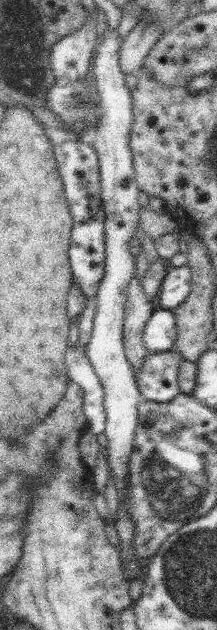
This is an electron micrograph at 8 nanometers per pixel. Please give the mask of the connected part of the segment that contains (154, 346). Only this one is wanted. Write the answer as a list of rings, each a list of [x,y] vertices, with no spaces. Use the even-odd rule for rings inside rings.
[[[156,307],[143,332],[143,341],[149,352],[166,352],[175,348],[177,326],[171,309]]]

